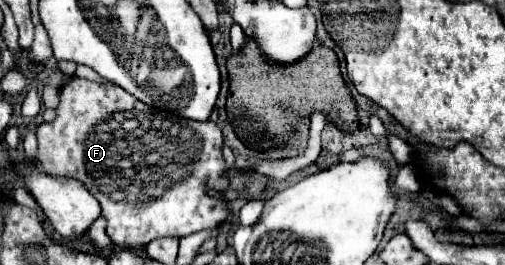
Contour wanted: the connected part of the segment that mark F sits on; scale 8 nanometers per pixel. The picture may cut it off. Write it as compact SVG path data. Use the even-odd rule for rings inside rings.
M73 77L61 87L55 121L39 125L39 161L51 173L63 173L81 181L87 191L101 203L101 217L107 221L107 235L111 241L125 249L141 249L159 237L185 237L201 229L221 225L227 215L227 203L211 193L223 193L227 189L225 165L221 159L223 135L221 129L211 121L191 121L167 111L159 111L141 103L137 97L121 89L119 85L95 83L83 77ZM133 177L157 177L149 183L139 183ZM157 185L169 185L161 195L151 193ZM131 207L135 207L135 219L131 225Z

